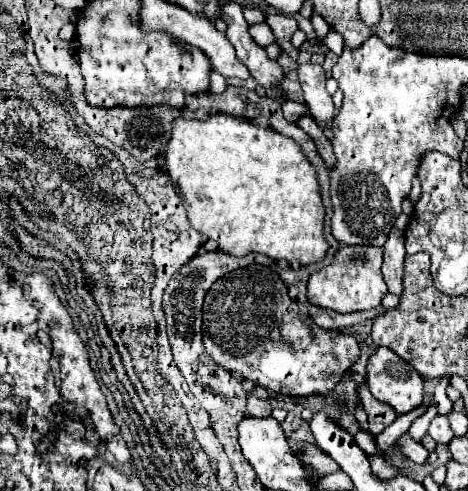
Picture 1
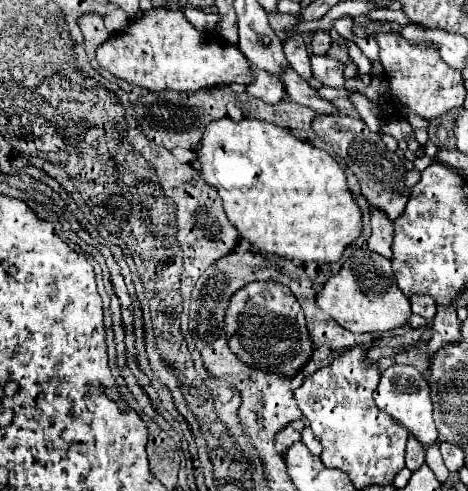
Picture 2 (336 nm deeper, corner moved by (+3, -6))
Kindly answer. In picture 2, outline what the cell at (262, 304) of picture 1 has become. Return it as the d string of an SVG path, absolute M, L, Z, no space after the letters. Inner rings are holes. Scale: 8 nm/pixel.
M258 280L240 288L240 292L230 300L224 328L232 352L248 366L256 366L260 370L294 374L312 356L304 312L294 294L274 280Z

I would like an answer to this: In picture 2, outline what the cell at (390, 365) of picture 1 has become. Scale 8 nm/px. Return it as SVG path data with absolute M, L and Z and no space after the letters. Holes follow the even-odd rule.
M392 364L388 370L384 370L380 384L374 390L374 402L382 412L390 414L404 428L408 428L424 444L424 448L436 444L438 432L436 432L434 418L432 418L432 402L430 402L428 382L424 380L424 376L414 366Z

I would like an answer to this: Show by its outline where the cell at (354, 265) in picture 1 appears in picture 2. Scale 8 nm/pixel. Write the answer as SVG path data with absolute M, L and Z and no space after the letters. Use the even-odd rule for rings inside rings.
M368 248L356 250L350 258L346 258L342 270L334 274L316 296L316 304L340 326L356 334L402 328L404 324L408 324L408 318L412 314L410 300L400 292L400 288L396 288L390 260Z

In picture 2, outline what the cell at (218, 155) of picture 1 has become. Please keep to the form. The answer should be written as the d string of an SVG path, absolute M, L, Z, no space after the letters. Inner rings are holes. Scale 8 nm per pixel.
M230 118L214 120L212 124L208 124L208 130L202 138L202 144L200 144L200 150L198 150L198 160L202 162L200 172L202 172L204 180L220 192L220 198L224 202L224 210L226 210L226 216L230 218L230 222L238 228L242 238L246 238L260 252L282 256L282 258L288 258L288 260L302 260L302 262L312 262L312 260L314 262L338 262L342 258L344 250L362 234L362 212L360 212L360 208L358 208L358 204L356 204L356 200L354 200L354 196L352 196L352 192L346 184L346 174L344 174L342 166L326 150L314 148L312 144L298 140L286 128L280 128L280 126L264 122L264 120L252 120L252 118L244 118L240 122L234 122Z

